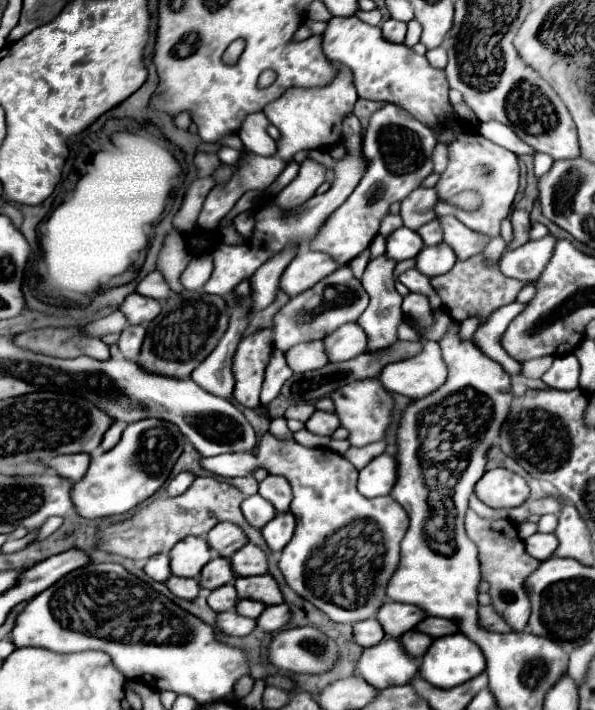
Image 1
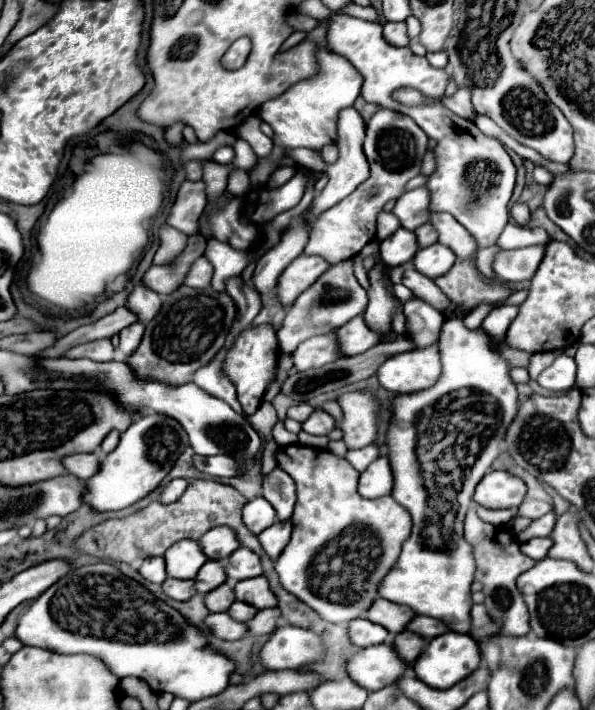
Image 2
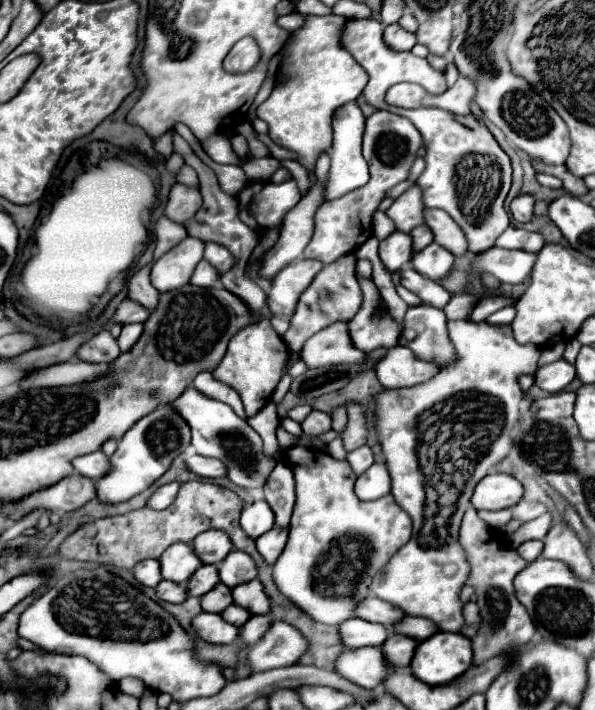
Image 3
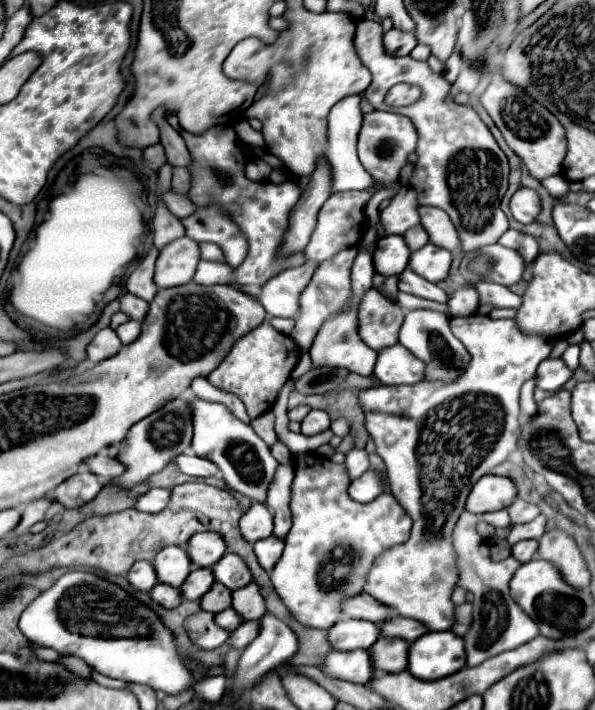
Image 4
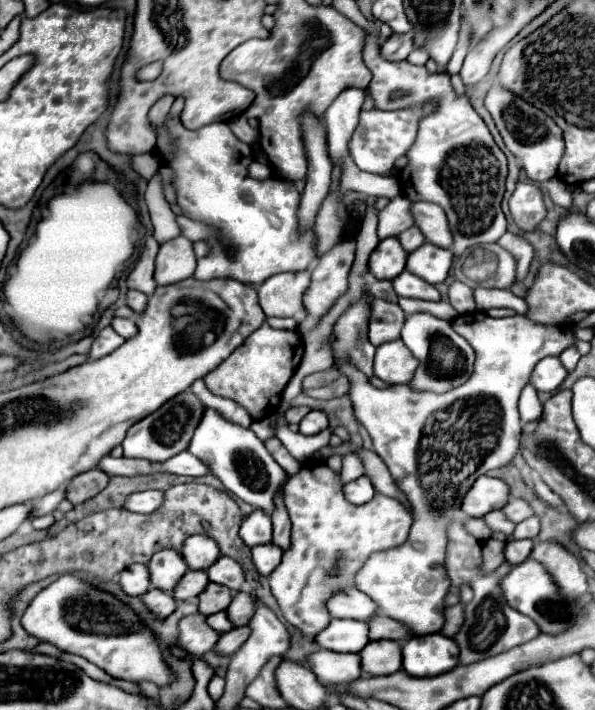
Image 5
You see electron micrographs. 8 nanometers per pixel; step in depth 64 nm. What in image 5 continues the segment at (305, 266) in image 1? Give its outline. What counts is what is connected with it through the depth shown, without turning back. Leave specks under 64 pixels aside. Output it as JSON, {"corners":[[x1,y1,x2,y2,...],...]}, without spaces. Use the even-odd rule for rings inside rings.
{"corners":[[310,270,270,276,260,288,258,298,266,316,300,318,306,310,302,296,310,284]]}

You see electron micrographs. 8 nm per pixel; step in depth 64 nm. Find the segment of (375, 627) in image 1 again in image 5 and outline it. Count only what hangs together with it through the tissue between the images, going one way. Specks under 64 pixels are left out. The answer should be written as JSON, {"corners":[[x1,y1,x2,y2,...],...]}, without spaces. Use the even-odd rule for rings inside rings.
{"corners":[[332,618,330,624,314,636,314,642,334,652,360,652,368,644,368,624]]}

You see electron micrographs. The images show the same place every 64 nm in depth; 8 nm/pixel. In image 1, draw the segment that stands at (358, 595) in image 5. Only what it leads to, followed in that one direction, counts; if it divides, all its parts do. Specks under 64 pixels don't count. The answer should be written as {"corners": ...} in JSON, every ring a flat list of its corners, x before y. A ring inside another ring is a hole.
{"corners":[[386,602,376,612,376,618,380,620,380,624,388,636,398,638,400,634,412,630,420,620,424,620,426,614,418,606,412,606,412,604]]}

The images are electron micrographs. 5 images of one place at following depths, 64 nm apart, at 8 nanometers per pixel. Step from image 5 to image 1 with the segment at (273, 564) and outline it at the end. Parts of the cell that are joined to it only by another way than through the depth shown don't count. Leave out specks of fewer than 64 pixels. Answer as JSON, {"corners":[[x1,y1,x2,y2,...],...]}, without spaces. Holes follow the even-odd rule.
{"corners":[[290,512,288,514,276,514,274,520,270,520,262,528,262,536,264,536,268,548,272,552,280,552,290,542,290,538,294,534,294,526,296,526,296,520]]}

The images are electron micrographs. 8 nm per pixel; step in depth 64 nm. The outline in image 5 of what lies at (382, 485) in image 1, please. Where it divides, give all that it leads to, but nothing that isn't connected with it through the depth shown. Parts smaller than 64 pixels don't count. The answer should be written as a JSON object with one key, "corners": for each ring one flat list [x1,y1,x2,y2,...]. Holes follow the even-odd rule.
{"corners":[[366,476,344,486,344,496,350,504,364,504,374,498,374,488]]}

